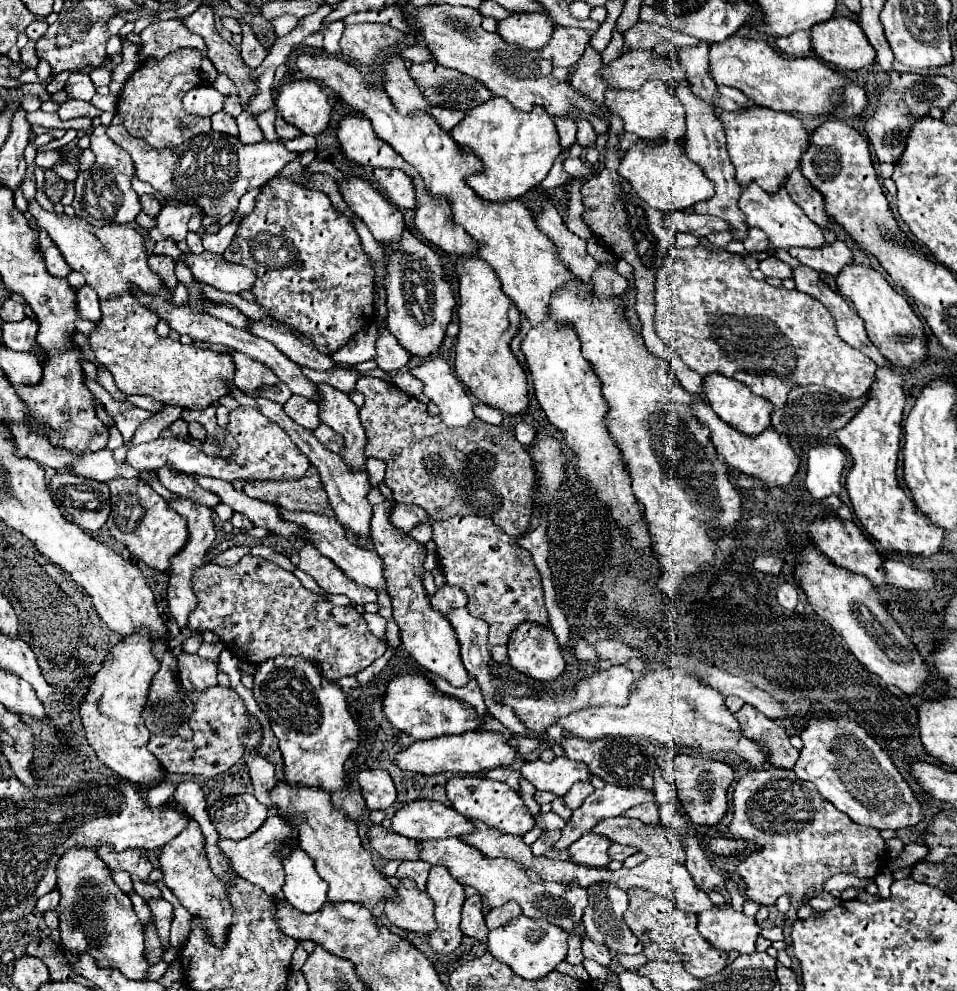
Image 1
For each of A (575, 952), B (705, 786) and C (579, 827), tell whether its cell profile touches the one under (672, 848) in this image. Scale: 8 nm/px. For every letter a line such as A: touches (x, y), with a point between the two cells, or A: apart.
A: apart
B: apart
C: touches (603, 818)

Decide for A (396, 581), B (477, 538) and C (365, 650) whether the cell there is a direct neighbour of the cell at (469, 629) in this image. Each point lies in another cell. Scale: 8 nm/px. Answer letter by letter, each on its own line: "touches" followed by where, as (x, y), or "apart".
A: touches (458, 646)
B: touches (481, 619)
C: apart

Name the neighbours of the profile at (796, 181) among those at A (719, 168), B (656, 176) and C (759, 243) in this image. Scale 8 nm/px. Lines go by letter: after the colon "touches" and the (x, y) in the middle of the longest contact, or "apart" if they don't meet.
A: apart
B: apart
C: apart

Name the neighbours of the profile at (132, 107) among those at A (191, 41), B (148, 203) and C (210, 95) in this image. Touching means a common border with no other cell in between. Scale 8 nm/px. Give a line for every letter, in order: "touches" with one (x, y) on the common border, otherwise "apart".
A: touches (174, 51)
B: apart
C: touches (187, 110)

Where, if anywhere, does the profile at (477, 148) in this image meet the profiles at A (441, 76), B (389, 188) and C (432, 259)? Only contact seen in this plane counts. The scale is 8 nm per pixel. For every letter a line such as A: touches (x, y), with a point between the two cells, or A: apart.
A: touches (479, 105)
B: apart
C: apart

